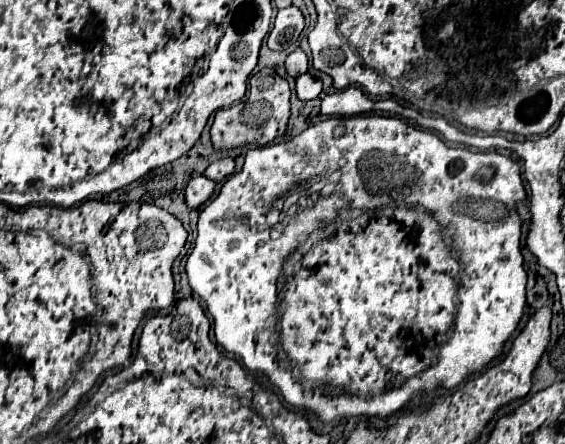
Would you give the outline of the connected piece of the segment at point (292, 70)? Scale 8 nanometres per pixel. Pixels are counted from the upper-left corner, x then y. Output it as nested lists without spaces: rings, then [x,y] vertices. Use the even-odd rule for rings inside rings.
[[[295,49],[287,61],[285,61],[285,69],[291,77],[299,77],[307,71],[307,55],[303,53],[303,49]]]

